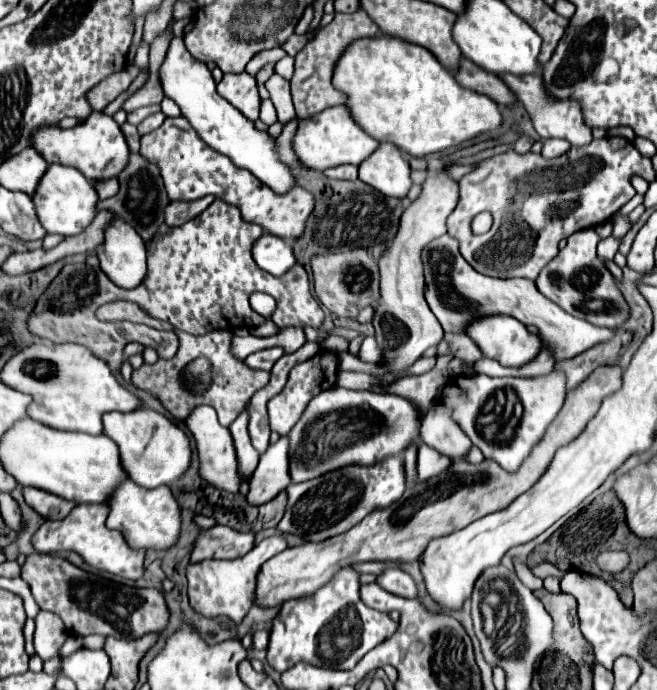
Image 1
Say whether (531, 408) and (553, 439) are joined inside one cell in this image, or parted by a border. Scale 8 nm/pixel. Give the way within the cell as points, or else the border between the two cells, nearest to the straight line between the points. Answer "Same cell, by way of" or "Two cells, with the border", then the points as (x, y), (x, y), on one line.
Two cells, with the border (522, 463), (537, 444), (537, 441), (540, 441), (541, 437), (544, 436), (548, 426), (560, 413), (565, 402), (567, 390)

